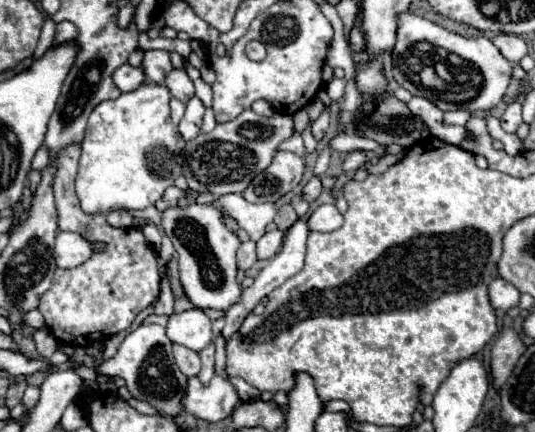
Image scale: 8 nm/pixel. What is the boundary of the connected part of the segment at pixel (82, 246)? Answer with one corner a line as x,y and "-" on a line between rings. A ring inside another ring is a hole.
59,232
55,240
57,268
77,268
91,256
93,246
75,232

